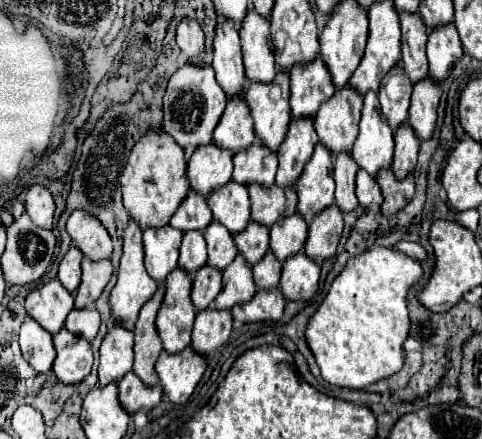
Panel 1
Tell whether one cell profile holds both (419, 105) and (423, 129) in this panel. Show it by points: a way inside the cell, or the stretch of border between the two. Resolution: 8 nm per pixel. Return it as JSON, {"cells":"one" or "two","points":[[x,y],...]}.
{"cells":"one","points":[[414,117]]}

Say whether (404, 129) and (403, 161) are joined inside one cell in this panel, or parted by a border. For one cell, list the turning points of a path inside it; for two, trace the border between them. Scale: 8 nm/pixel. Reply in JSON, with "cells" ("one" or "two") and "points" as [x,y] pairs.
{"cells":"one","points":[[407,152]]}

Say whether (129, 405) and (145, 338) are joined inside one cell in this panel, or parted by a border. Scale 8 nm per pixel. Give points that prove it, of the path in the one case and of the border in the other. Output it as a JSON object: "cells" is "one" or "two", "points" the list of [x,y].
{"cells":"two","points":[[132,370],[144,383],[146,383],[146,385],[159,384]]}

